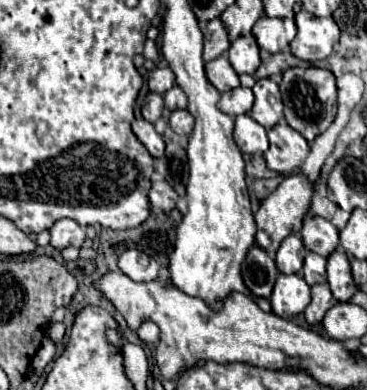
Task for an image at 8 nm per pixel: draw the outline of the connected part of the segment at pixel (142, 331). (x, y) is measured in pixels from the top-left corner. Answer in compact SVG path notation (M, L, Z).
M143 321L141 327L137 329L137 335L145 343L155 343L159 341L159 327L153 321Z

